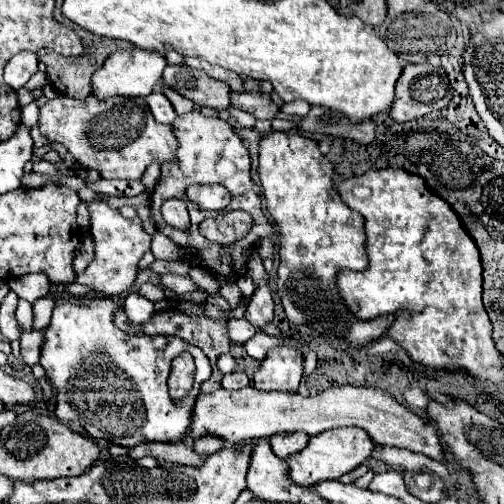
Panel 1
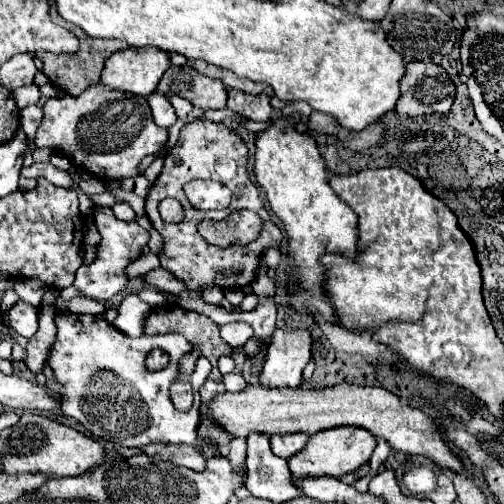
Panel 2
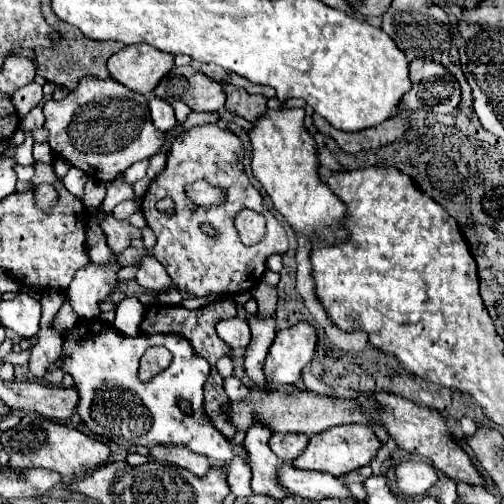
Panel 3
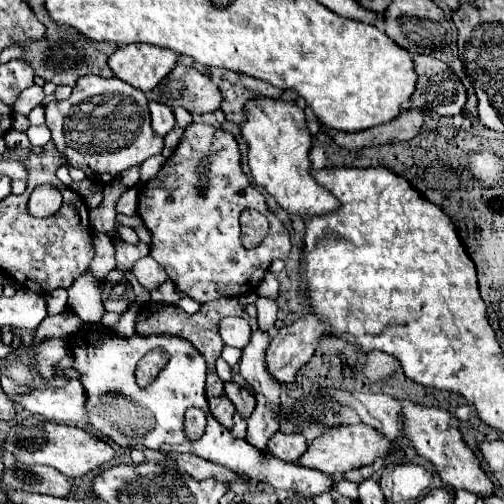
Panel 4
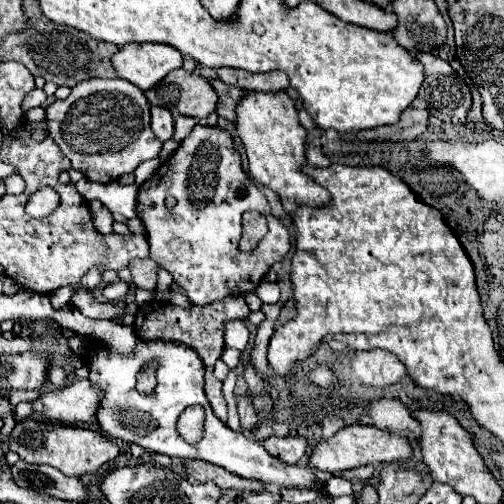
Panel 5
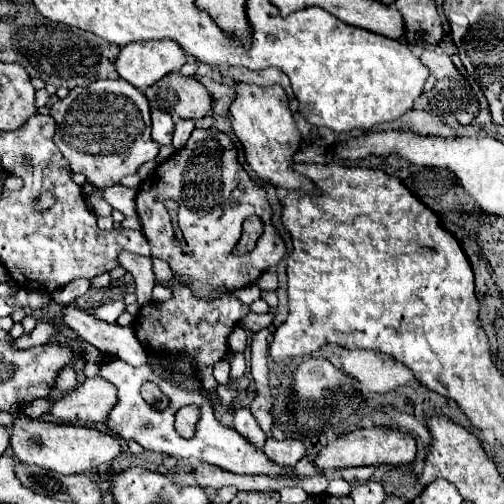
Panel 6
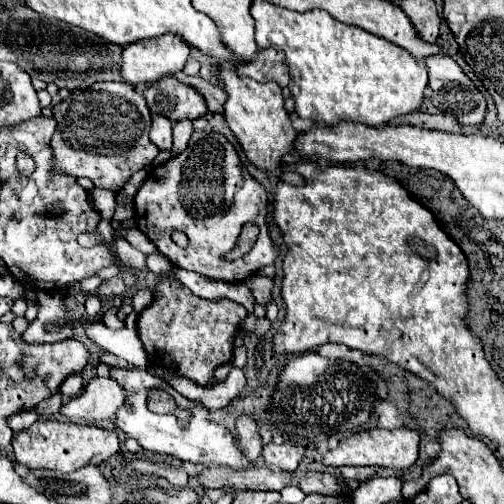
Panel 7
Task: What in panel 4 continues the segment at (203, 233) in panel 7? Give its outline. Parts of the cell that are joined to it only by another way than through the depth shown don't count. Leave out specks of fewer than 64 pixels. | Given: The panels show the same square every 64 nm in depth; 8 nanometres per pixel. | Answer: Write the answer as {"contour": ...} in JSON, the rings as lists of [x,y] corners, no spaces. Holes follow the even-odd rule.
{"contour":[[[194,122],[190,128],[186,128],[174,154],[164,162],[160,172],[142,186],[140,200],[138,200],[138,214],[144,220],[144,226],[152,232],[150,256],[166,270],[166,274],[172,278],[172,282],[182,294],[190,296],[192,300],[200,304],[206,304],[224,296],[238,298],[238,296],[256,292],[272,260],[274,258],[286,260],[292,248],[286,226],[268,210],[262,192],[258,192],[256,186],[250,184],[248,176],[242,172],[236,138],[226,130],[214,128],[204,122]],[[244,208],[258,210],[270,222],[268,236],[262,240],[258,248],[252,248],[252,250],[246,250],[240,244],[238,218]]]}

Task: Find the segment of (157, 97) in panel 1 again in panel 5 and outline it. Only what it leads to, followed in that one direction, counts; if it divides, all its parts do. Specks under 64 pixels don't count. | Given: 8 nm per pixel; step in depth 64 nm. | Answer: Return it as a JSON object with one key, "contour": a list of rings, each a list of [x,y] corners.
{"contour":[[[151,106],[151,129],[154,132],[154,136],[160,140],[160,142],[166,142],[172,138],[174,134],[174,118],[172,114],[160,106]]]}

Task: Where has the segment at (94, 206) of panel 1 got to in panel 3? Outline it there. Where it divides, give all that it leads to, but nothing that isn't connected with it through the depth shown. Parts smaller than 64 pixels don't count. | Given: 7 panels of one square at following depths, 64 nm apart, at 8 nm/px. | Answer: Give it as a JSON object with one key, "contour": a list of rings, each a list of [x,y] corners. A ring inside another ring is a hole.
{"contour":[[[107,216],[102,221],[102,230],[114,254],[120,254],[126,246],[130,246],[130,236],[140,236],[138,228],[132,228],[126,220],[117,220],[113,216]],[[112,260],[106,266],[96,266],[96,264],[86,264],[80,272],[76,272],[70,288],[66,290],[68,302],[72,304],[74,312],[82,320],[96,320],[100,318],[100,308],[98,302],[108,298],[108,294],[116,288],[116,270],[118,262]]]}

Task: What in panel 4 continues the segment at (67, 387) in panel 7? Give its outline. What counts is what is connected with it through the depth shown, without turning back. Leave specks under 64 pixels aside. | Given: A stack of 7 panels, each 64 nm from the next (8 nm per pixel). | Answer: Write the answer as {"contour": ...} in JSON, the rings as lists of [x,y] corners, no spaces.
{"contour":[[[50,338],[44,344],[38,346],[38,358],[36,358],[36,368],[42,378],[52,378],[56,372],[54,367],[56,361],[60,361],[69,354],[66,341],[60,338]]]}

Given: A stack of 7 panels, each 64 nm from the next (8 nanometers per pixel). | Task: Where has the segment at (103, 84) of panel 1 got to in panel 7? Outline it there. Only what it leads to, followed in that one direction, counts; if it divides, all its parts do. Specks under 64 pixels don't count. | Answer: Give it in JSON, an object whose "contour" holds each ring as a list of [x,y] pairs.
{"contour":[[[154,36],[152,40],[140,40],[136,44],[128,44],[122,52],[122,78],[130,84],[134,84],[136,88],[142,88],[146,84],[152,84],[156,80],[160,80],[166,74],[172,72],[180,72],[186,66],[186,60],[190,56],[192,48],[188,48],[188,44],[182,42],[180,36]]]}

